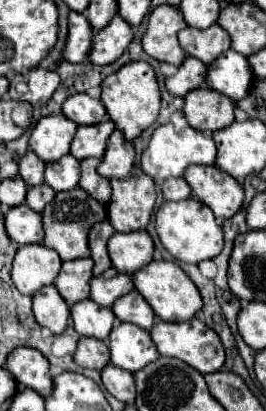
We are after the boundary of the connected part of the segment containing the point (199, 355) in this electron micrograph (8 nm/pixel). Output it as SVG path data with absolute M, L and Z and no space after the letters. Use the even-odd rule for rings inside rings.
M193 318L189 322L159 322L153 326L151 330L151 338L159 350L161 356L173 356L179 358L183 362L187 362L189 366L197 368L201 374L211 374L221 370L223 362L225 362L225 352L223 352L223 344L219 342L219 336L203 326L203 322L199 318Z

